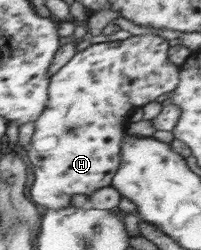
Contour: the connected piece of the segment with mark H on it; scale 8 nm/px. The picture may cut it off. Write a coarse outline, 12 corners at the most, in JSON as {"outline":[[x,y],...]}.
{"outline":[[155,34],[92,44],[50,76],[31,200],[111,184],[135,107],[175,91]]}

